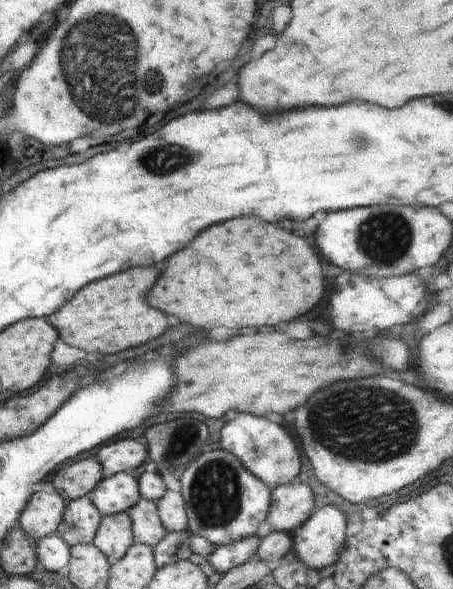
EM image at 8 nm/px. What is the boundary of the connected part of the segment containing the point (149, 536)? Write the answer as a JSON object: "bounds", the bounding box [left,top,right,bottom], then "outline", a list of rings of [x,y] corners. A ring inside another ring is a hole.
{"bounds":[127,496,168,547],"outline":[[[140,496],[139,500],[129,508],[127,514],[131,518],[135,543],[154,547],[168,533],[167,529],[161,524],[156,502],[151,502]]]}

